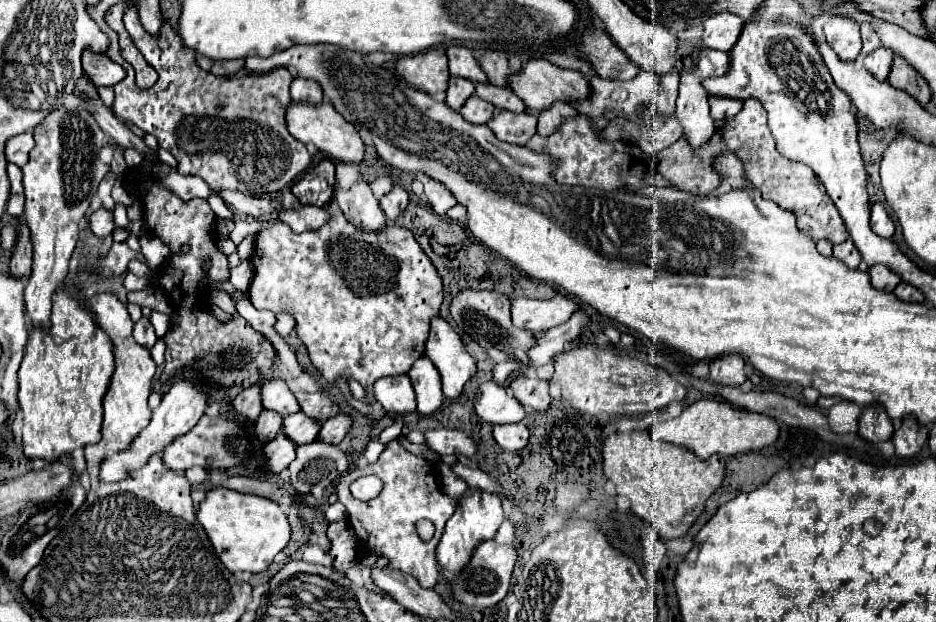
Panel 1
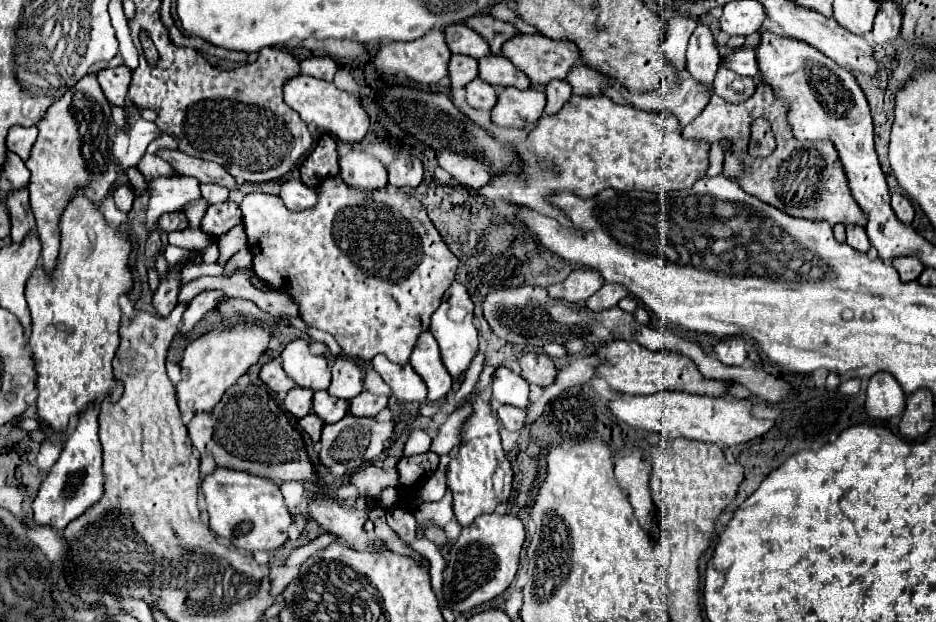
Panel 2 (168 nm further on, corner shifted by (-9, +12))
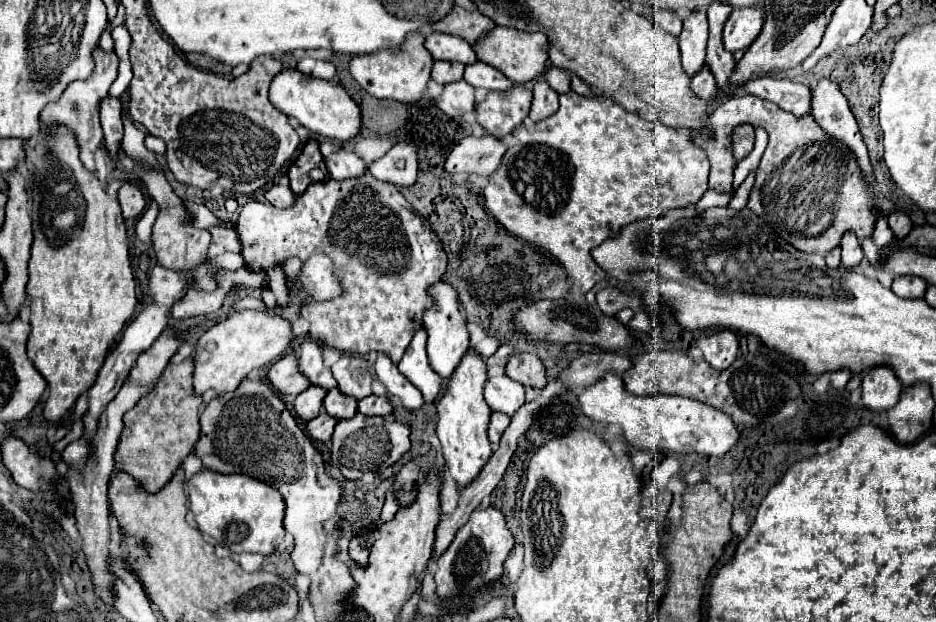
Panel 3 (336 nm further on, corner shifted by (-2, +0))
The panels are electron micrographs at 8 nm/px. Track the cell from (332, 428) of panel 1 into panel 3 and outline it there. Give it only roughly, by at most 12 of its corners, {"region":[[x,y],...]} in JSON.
{"region":[[387,396],[359,400],[359,412],[367,416],[387,416],[393,406]]}

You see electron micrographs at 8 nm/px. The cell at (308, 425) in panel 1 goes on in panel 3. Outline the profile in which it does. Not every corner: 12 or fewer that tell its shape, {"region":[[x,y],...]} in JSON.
{"region":[[337,388],[327,394],[323,408],[335,418],[353,418],[357,400],[341,396]]}

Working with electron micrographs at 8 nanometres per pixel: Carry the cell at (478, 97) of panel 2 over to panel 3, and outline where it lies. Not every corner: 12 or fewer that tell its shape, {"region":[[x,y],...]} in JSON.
{"region":[[445,84],[433,104],[451,118],[475,110],[473,86]]}

